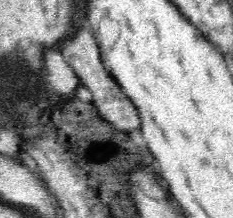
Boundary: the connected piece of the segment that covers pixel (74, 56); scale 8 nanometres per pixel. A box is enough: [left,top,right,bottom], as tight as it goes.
[58,28,141,134]

